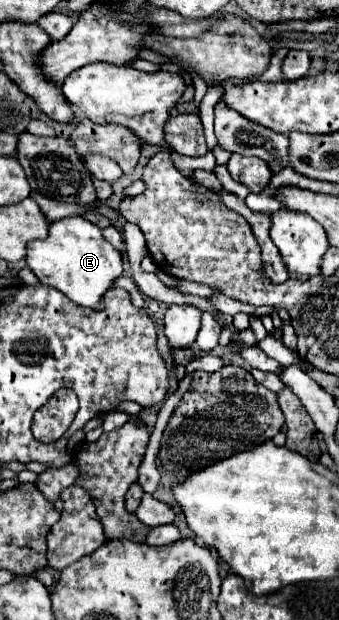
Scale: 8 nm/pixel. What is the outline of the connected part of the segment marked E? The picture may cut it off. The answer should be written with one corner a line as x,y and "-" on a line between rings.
82,216
62,218
50,224
44,240
32,240
26,246
26,264
46,286
64,292
74,304
86,308
100,308
100,298
108,286
122,276
122,254
104,240
102,230

